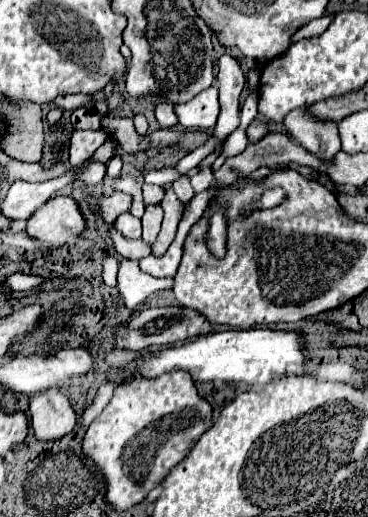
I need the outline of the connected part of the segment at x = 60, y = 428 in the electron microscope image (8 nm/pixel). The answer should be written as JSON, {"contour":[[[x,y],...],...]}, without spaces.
{"contour":[[[59,388],[31,396],[29,416],[39,442],[59,440],[73,434],[73,428],[77,426],[77,414],[71,400],[61,394]]]}

